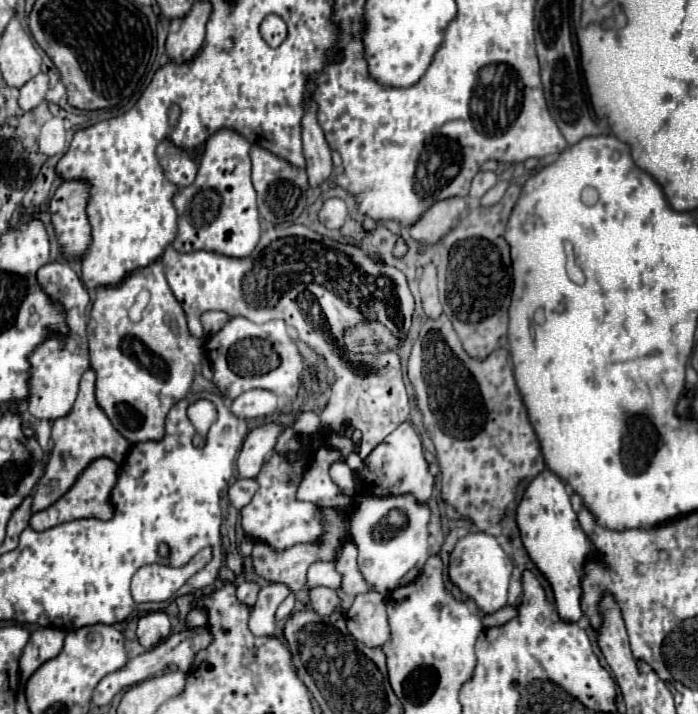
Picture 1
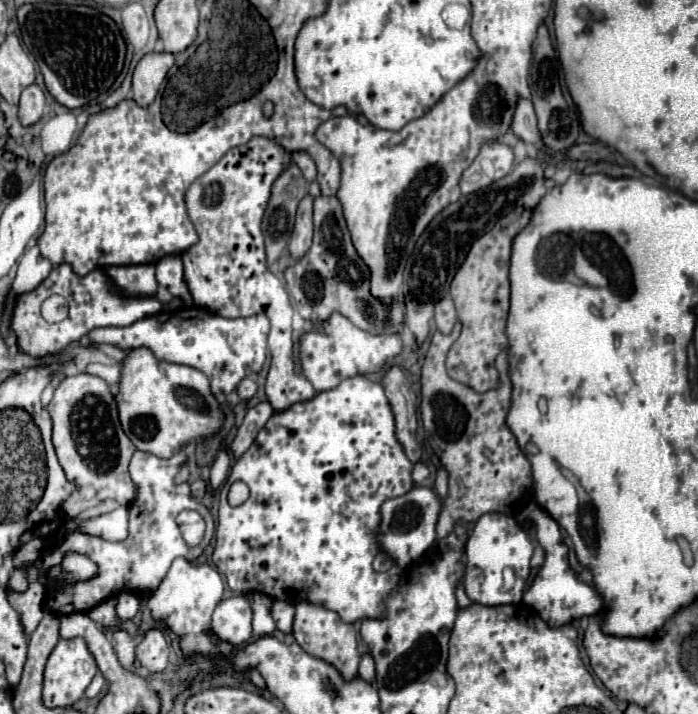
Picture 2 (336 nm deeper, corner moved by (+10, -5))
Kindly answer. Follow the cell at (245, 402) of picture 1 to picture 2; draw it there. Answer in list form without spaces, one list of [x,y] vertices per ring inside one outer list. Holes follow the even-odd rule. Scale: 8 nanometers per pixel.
[[[250,377],[242,379],[240,385],[238,385],[238,395],[240,395],[240,399],[252,399],[252,397],[256,395],[256,391],[258,391],[258,385],[256,385],[256,381],[250,379]]]

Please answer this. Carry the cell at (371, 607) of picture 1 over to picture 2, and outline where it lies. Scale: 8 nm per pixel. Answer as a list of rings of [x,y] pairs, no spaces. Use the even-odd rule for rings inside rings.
[[[364,653],[362,657],[360,657],[360,669],[358,669],[358,675],[362,677],[362,679],[366,679],[366,681],[372,681],[374,679],[374,659],[372,659],[372,655],[370,653]]]

